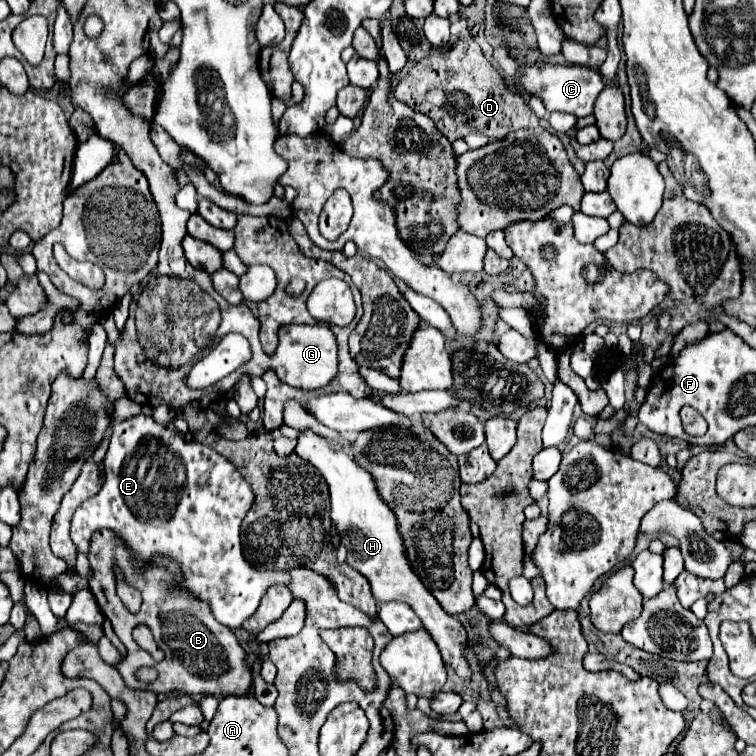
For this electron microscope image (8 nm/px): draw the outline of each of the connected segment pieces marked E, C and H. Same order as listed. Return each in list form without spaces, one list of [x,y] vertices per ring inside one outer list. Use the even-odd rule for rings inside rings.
[[[143,413],[115,422],[111,428],[109,451],[103,461],[105,485],[95,497],[87,499],[77,507],[71,521],[71,541],[75,543],[77,551],[87,555],[91,535],[99,529],[111,529],[123,539],[127,551],[131,553],[131,565],[135,573],[141,573],[141,569],[145,567],[153,567],[155,555],[175,561],[181,567],[183,579],[173,583],[171,593],[187,591],[195,599],[205,599],[205,603],[211,607],[213,617],[221,625],[227,625],[229,629],[241,627],[241,623],[255,613],[263,593],[269,587],[277,583],[289,583],[287,571],[261,573],[255,571],[243,557],[239,529],[245,513],[253,505],[253,493],[249,483],[223,455],[201,443],[197,443],[195,447],[195,443],[185,441],[181,435],[159,423],[153,423],[153,419]],[[133,453],[135,463],[125,463],[129,457],[133,457]]]
[[[525,65],[521,69],[521,81],[527,91],[537,93],[547,111],[563,111],[563,113],[573,113],[577,117],[585,117],[593,113],[593,103],[597,95],[603,91],[603,81],[599,71],[583,65]]]
[[[305,431],[299,435],[299,445],[295,447],[297,455],[301,455],[305,461],[315,465],[321,475],[325,477],[329,485],[329,497],[331,497],[331,521],[335,529],[341,535],[341,541],[347,545],[347,563],[357,569],[363,577],[367,577],[371,591],[379,603],[383,601],[403,601],[411,605],[415,615],[421,619],[423,627],[429,631],[433,641],[437,643],[441,657],[445,665],[461,677],[461,679],[471,679],[471,667],[465,657],[467,649],[467,631],[463,623],[447,615],[443,607],[439,607],[437,599],[429,593],[429,589],[421,583],[421,579],[411,571],[411,565],[405,557],[403,551],[403,541],[397,533],[397,521],[393,511],[381,501],[377,495],[373,477],[353,463],[353,459],[343,453],[343,451],[331,451],[327,441],[313,431]]]

